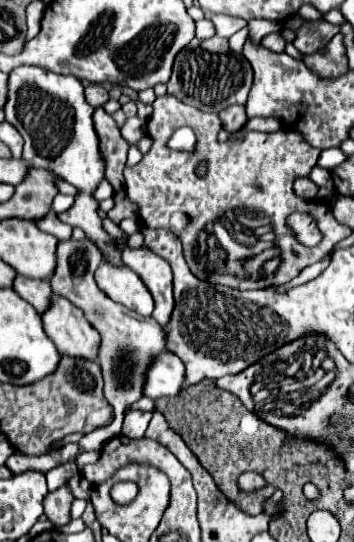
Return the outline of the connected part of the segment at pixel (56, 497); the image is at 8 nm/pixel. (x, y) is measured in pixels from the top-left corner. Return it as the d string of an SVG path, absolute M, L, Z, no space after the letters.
M66 486L58 488L56 492L50 492L44 500L44 514L48 520L54 522L54 526L62 526L70 522L70 506L72 506L72 494Z

